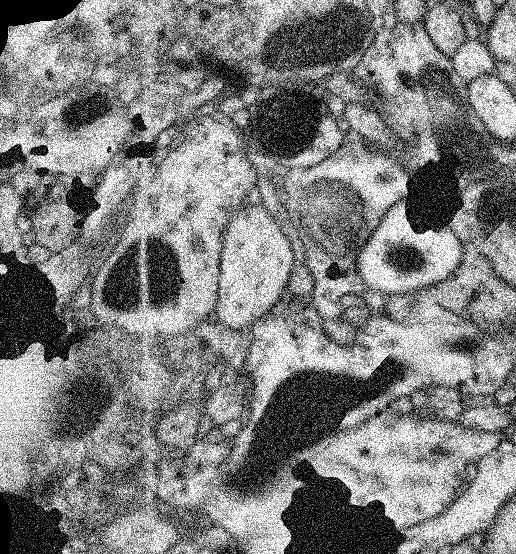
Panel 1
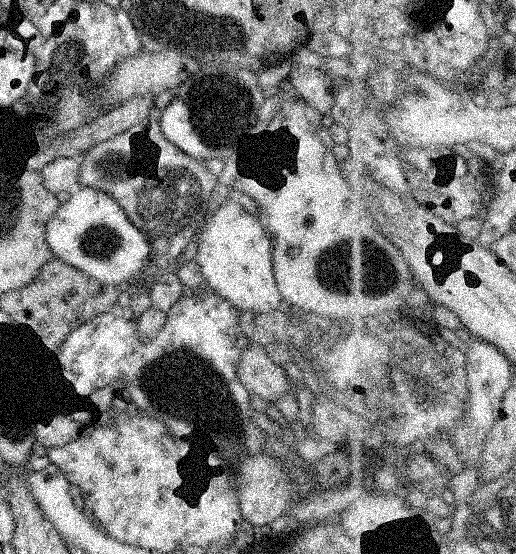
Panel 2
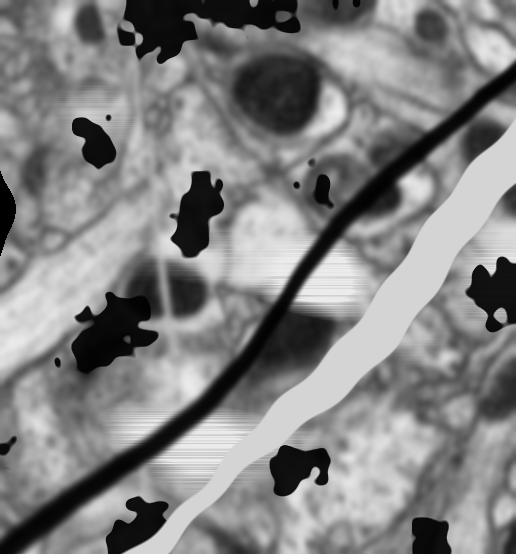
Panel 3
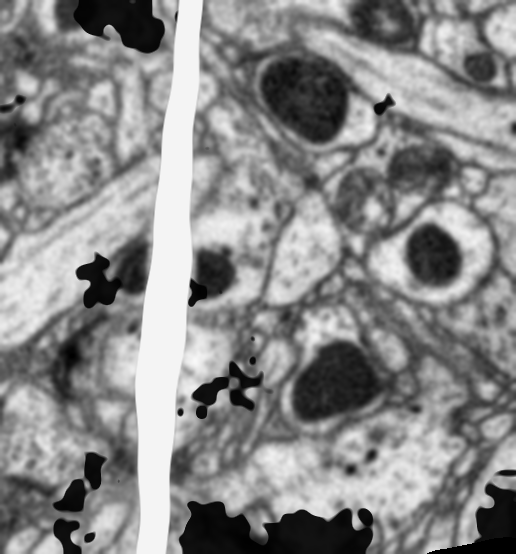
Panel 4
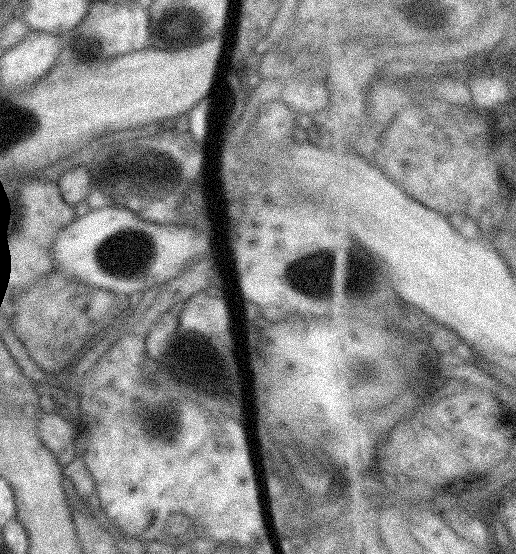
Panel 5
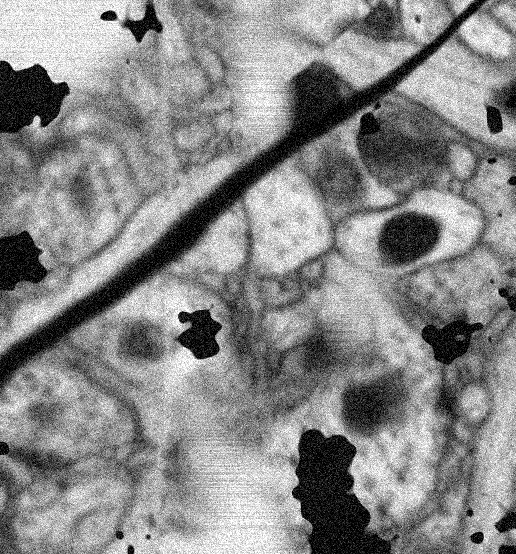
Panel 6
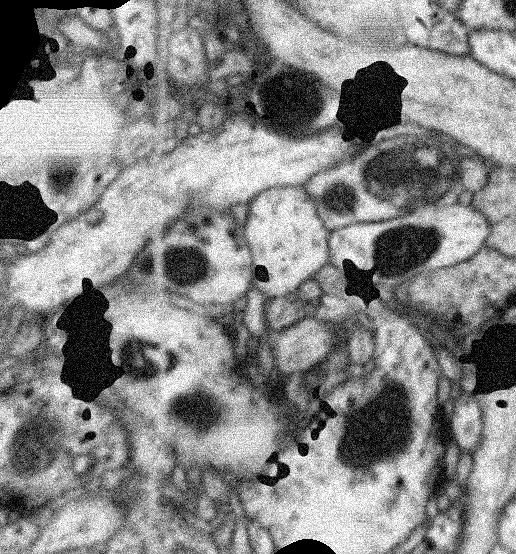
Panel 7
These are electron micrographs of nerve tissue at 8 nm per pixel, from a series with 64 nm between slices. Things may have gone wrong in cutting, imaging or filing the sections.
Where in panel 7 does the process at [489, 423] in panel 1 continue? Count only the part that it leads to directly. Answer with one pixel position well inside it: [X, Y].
[469, 422]

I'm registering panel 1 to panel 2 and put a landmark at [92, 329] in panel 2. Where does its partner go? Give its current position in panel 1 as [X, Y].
[448, 325]

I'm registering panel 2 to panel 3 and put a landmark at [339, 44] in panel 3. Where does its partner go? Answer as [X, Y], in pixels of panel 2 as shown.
[168, 62]

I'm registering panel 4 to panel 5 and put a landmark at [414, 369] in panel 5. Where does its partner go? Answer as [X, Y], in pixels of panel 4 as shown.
[82, 362]

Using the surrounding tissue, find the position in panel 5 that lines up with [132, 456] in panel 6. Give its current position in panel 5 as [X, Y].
[380, 484]

